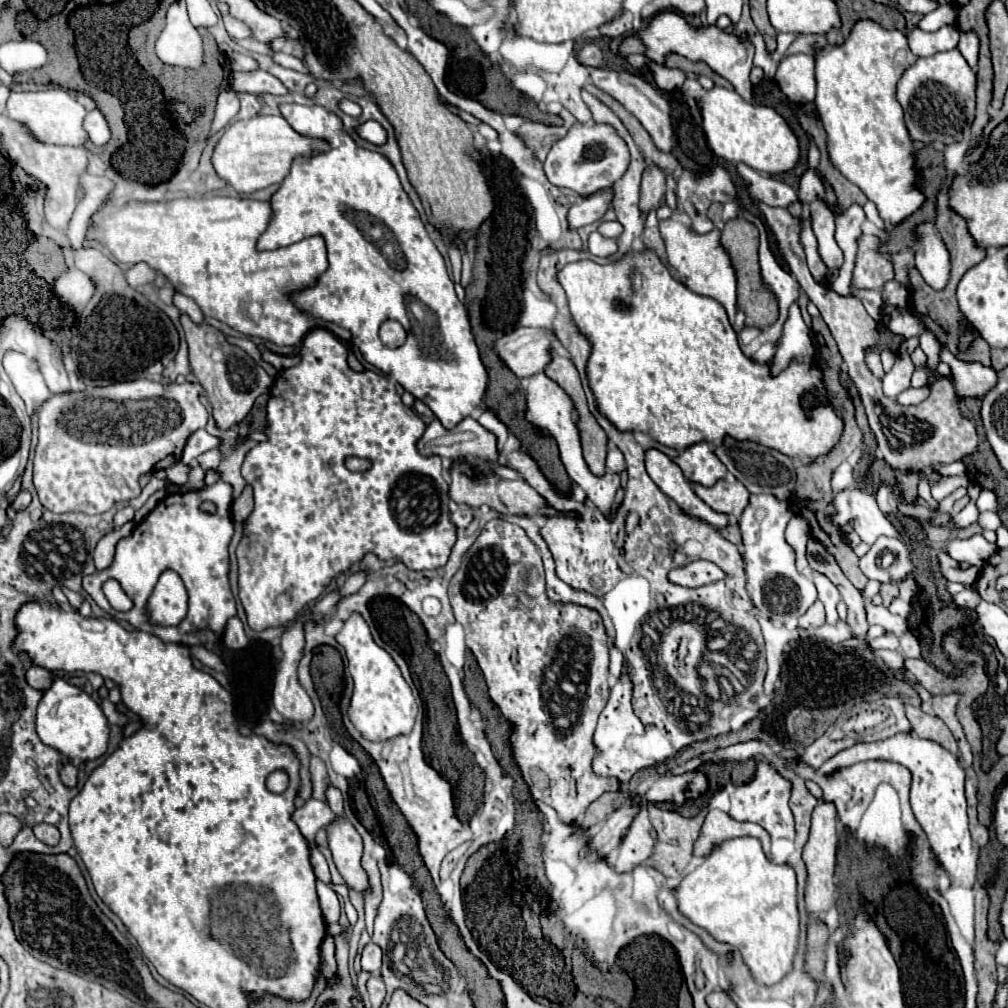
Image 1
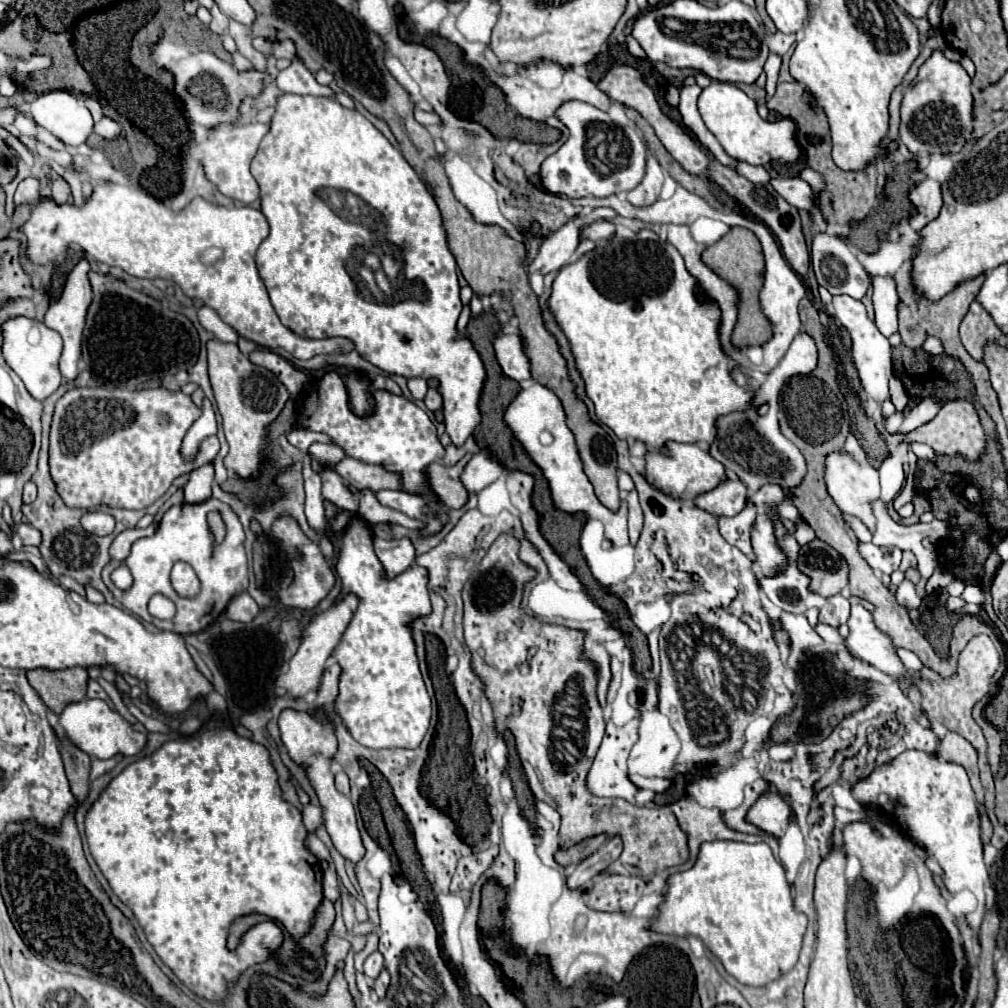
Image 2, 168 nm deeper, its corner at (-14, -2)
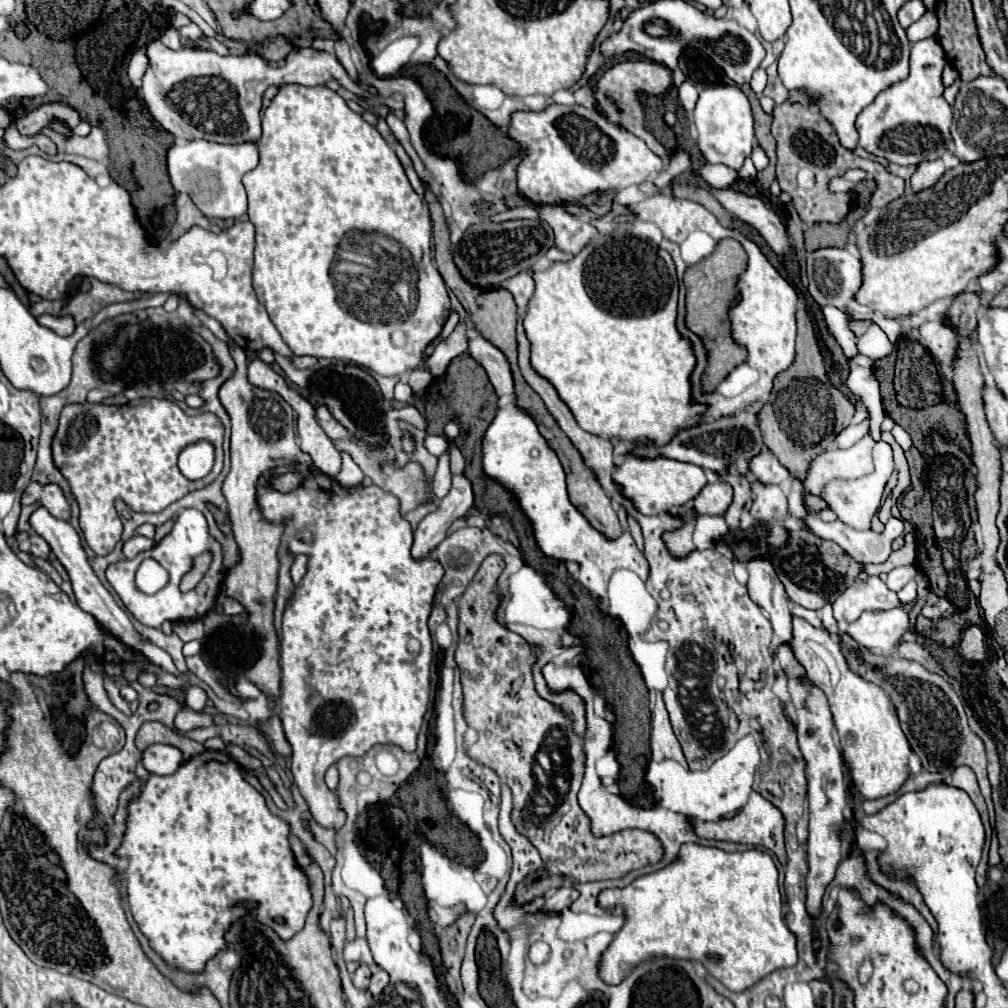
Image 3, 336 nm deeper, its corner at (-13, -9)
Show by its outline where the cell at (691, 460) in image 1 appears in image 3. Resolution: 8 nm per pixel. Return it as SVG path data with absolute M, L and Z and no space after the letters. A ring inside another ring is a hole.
M628 456L622 464L618 464L612 478L614 482L622 484L624 494L630 496L636 508L646 516L670 512L670 508L684 506L686 502L694 500L708 484L706 474L700 466L694 466L690 462L674 462L672 458L652 458L650 462L646 462L646 458Z

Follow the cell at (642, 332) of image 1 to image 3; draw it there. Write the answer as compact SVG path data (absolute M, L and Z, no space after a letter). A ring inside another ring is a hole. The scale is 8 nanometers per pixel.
M632 234L622 236L596 236L580 254L576 254L570 262L554 262L548 270L534 272L536 292L530 300L528 314L524 318L526 334L532 342L532 366L538 374L548 378L552 386L558 390L560 398L570 406L576 422L586 432L608 438L608 440L626 440L626 442L654 442L654 446L662 446L662 442L670 442L678 430L688 430L690 426L698 426L702 422L702 414L708 410L708 404L700 404L692 400L692 370L696 368L694 346L676 330L676 314L678 314L678 288L672 288L672 278L676 276L672 256L656 246L654 242L646 242Z

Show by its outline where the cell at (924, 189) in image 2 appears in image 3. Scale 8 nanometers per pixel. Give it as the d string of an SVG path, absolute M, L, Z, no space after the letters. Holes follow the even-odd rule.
M938 158L938 160L932 160L932 162L920 162L918 164L918 170L914 172L912 176L912 190L918 192L918 190L928 190L930 186L934 186L934 182L938 182L938 178L942 178L942 174L946 172L944 168L944 162Z

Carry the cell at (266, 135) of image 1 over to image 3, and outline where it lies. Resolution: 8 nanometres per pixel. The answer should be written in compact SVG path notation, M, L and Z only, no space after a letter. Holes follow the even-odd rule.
M194 140L174 144L168 150L168 174L178 192L190 194L194 204L206 214L216 218L240 218L248 210L248 198L242 176L258 166L256 142L218 144L208 140Z

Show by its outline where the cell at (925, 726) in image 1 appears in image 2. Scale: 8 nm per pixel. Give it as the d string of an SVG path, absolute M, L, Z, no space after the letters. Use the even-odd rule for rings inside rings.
M947 731L947 735L939 743L939 757L943 757L949 763L957 763L967 771L975 797L977 797L977 805L985 805L983 803L985 791L983 791L983 785L979 781L979 771L977 771L977 755L975 755L975 749L971 747L971 743L967 743L961 735Z

